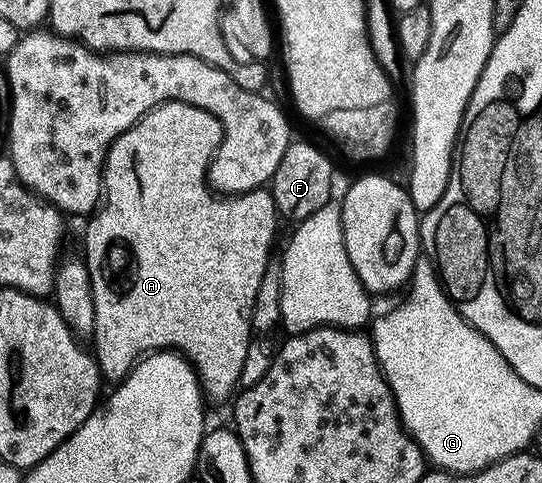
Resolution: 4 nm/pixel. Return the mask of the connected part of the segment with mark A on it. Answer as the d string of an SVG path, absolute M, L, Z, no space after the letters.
M165 101L162 105L150 109L136 125L131 125L129 131L125 131L111 144L101 174L101 204L94 216L88 220L92 221L88 223L87 234L83 237L83 249L87 252L85 260L91 276L95 308L93 356L99 365L100 374L106 380L108 377L111 383L122 381L148 353L174 351L190 361L204 394L210 400L212 397L215 401L223 401L236 392L235 384L238 383L239 376L247 365L247 352L251 349L251 337L253 338L251 312L253 303L257 299L257 287L261 287L261 275L265 275L269 259L273 256L274 249L271 248L275 245L275 228L281 225L281 218L275 212L275 204L266 188L234 195L220 195L212 190L208 184L207 171L211 168L211 160L214 159L222 141L221 123L216 117L209 115L209 111L186 105L184 101Z

